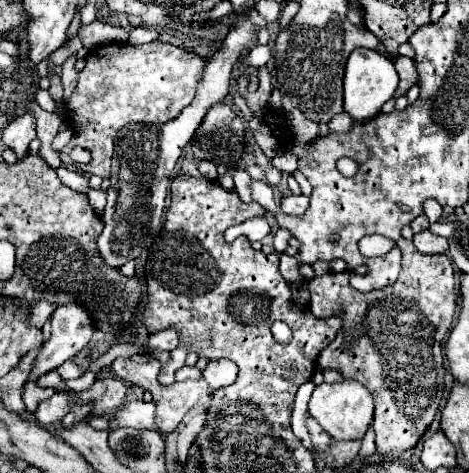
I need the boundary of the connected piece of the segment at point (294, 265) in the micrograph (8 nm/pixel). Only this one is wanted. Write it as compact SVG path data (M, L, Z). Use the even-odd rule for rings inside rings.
M286 252L280 254L280 272L290 284L296 284L296 282L302 280L302 276L298 272L298 258L296 256L288 256Z

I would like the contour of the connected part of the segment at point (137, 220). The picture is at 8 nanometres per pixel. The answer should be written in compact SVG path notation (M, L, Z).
M238 14L236 26L222 42L222 48L206 60L206 70L202 70L202 82L198 82L198 94L194 96L194 102L190 102L190 106L186 106L178 114L178 118L170 120L168 124L126 124L122 130L118 130L118 138L114 140L110 188L106 192L108 204L102 216L104 230L96 238L96 246L102 254L102 260L112 268L120 268L128 260L136 260L142 252L150 248L152 240L160 234L164 200L176 160L180 158L186 144L192 140L206 112L214 104L222 102L222 98L228 94L230 70L238 62L238 56L244 50L244 46L248 46L254 40L254 24L248 20L248 14Z

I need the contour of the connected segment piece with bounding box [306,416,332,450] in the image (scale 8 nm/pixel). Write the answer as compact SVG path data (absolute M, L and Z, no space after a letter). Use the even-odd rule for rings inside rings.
M306 416L306 426L308 426L308 432L310 432L310 438L312 438L314 446L316 446L318 450L324 450L332 438L318 426L318 422L314 422L314 418L308 418L308 416Z

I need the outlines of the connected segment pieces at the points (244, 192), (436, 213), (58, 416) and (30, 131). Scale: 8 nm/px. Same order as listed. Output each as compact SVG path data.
M236 167L234 168L232 178L234 180L235 189L237 189L240 199L246 203L252 202L253 200L250 194L250 175L246 173L245 170Z
M426 200L424 202L424 214L428 216L430 222L438 222L438 218L442 216L442 206L434 200Z
M54 394L52 398L40 402L38 412L36 412L36 420L38 420L42 426L58 424L58 422L68 414L68 408L70 408L68 396L66 396L66 394Z
M30 114L14 118L2 132L2 142L10 150L14 150L18 160L28 156L28 144L34 138L36 138L36 130L34 130L34 118Z

